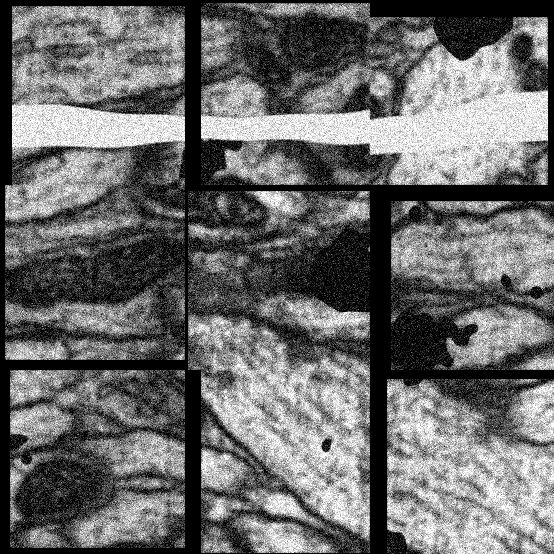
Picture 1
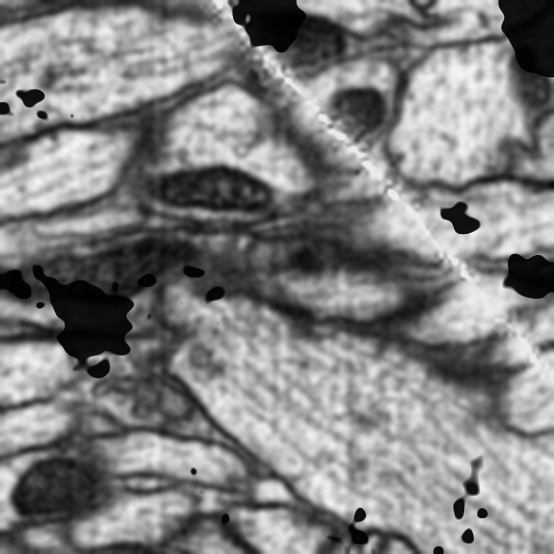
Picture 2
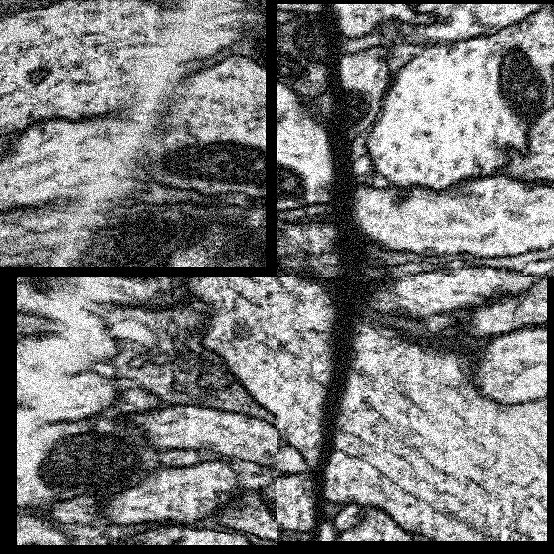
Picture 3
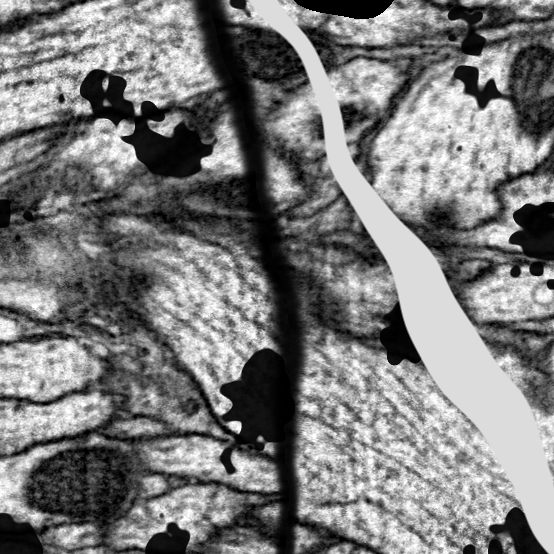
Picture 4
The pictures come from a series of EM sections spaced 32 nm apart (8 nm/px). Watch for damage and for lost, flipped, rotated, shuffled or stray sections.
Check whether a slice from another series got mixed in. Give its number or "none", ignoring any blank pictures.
none

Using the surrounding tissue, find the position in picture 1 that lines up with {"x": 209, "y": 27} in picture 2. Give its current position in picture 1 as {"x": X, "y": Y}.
{"x": 219, "y": 20}

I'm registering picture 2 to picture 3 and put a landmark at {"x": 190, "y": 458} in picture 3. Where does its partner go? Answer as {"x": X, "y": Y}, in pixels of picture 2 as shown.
{"x": 154, "y": 484}

